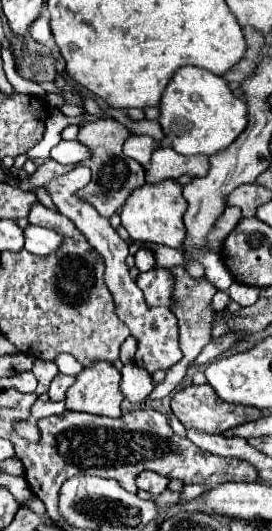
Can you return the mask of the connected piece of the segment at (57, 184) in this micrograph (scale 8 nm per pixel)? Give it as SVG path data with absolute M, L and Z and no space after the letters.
M75 166L69 174L53 180L47 186L47 192L51 194L53 204L57 206L57 210L61 214L65 214L89 240L89 244L103 256L105 260L105 282L107 288L111 290L113 298L115 298L115 310L117 316L127 324L127 328L131 330L131 334L137 338L139 346L137 346L137 354L135 354L135 364L145 368L147 372L157 372L157 370L169 370L173 364L177 364L181 360L181 348L179 348L179 320L171 310L153 310L149 306L145 306L143 300L143 292L139 290L139 286L135 284L135 280L129 276L129 266L125 262L127 254L129 254L129 246L127 242L111 228L109 220L101 218L93 206L89 206L87 202L81 202L75 196L75 190L83 188L91 178L91 170L87 166Z

